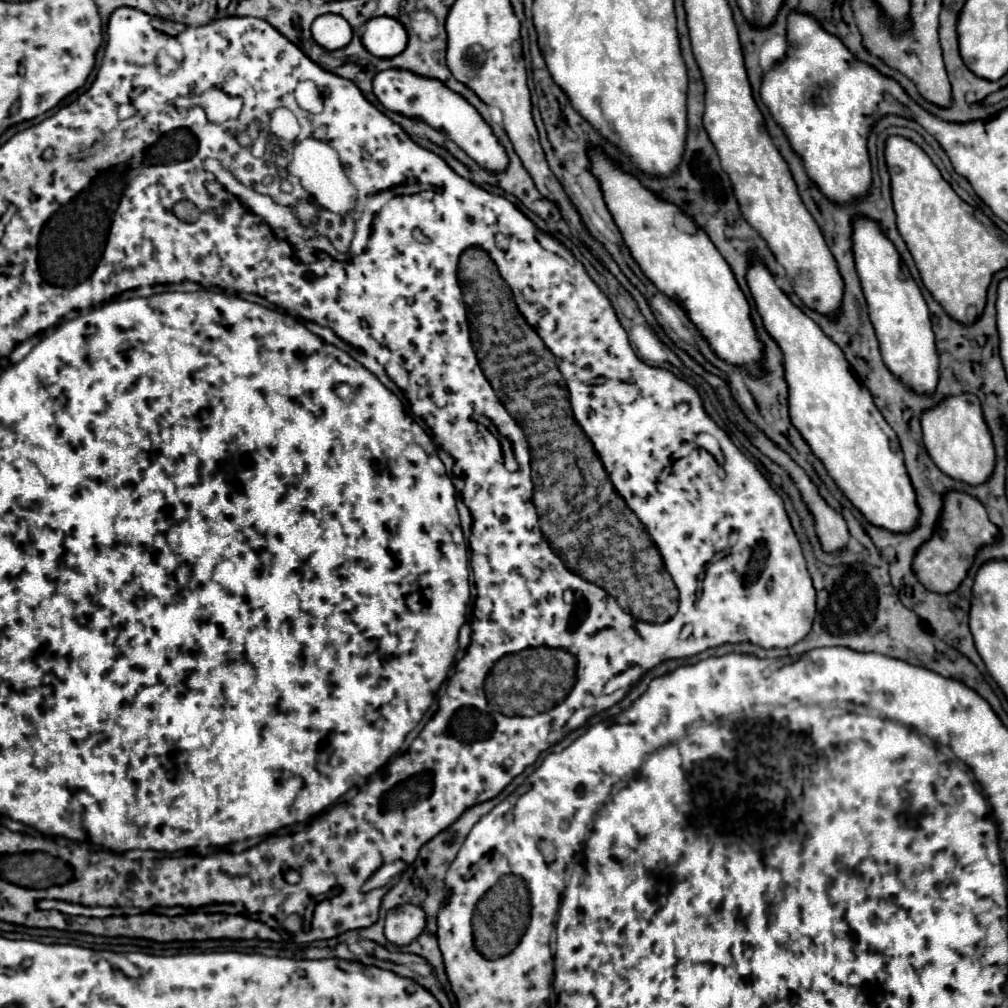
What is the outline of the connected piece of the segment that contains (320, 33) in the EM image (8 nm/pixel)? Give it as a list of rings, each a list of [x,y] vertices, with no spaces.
[[[322,14],[312,24],[312,36],[326,50],[340,50],[352,40],[352,28],[338,14]]]

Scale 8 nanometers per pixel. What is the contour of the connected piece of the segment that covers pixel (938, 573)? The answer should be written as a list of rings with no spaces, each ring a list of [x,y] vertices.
[[[952,490],[944,498],[940,528],[934,532],[934,536],[928,542],[922,544],[922,548],[918,550],[912,562],[914,574],[928,590],[938,594],[948,594],[956,590],[960,582],[966,578],[978,550],[988,544],[994,544],[998,538],[1000,538],[1000,528],[988,520],[986,508],[976,498]]]

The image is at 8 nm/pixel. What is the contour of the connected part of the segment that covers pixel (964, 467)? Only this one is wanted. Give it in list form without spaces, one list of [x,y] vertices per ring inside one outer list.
[[[974,394],[948,396],[946,400],[940,402],[940,406],[924,412],[922,432],[924,432],[924,446],[930,458],[950,478],[976,486],[992,476],[992,466],[996,460],[994,442],[984,422],[980,402]]]

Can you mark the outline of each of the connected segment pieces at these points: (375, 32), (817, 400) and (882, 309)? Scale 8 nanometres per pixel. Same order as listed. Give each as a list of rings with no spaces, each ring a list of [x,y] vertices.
[[[372,18],[366,22],[362,44],[378,58],[392,58],[406,48],[408,32],[400,22],[396,22],[396,18]]]
[[[754,262],[750,266],[746,280],[768,334],[778,342],[780,350],[784,352],[786,382],[790,388],[790,420],[794,428],[810,444],[812,452],[820,458],[840,492],[872,526],[892,530],[894,534],[904,534],[904,530],[912,530],[912,526],[916,526],[916,518],[920,518],[920,508],[916,506],[916,492],[912,490],[912,482],[904,466],[904,454],[900,450],[896,432],[874,406],[870,392],[854,378],[842,350],[816,326],[816,322],[812,322],[800,308],[790,302],[790,298],[776,286],[774,276],[762,262]]]
[[[858,218],[854,222],[852,242],[856,270],[868,302],[870,322],[880,342],[884,364],[888,370],[892,370],[892,374],[900,378],[900,382],[904,382],[904,386],[912,386],[916,394],[934,394],[938,384],[938,354],[934,346],[928,306],[922,298],[920,288],[912,280],[908,268],[902,264],[902,258],[896,252],[894,244],[880,232],[876,222]]]

